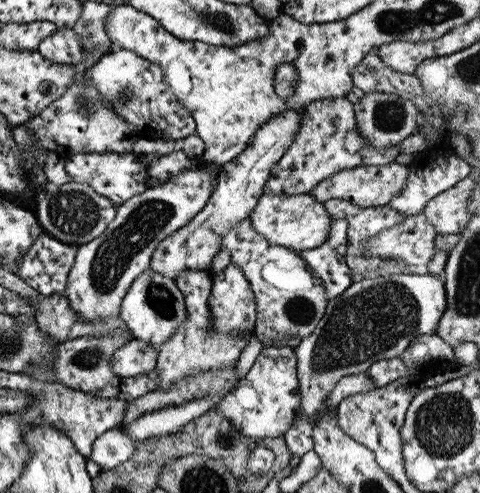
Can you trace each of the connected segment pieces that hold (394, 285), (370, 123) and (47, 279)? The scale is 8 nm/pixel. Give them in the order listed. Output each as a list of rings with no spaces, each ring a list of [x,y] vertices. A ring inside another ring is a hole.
[[[402,273],[393,276],[378,276],[353,283],[341,296],[330,300],[326,306],[324,316],[318,322],[318,328],[300,342],[300,346],[293,349],[296,359],[296,372],[299,384],[300,412],[288,426],[283,439],[289,453],[293,456],[302,456],[314,448],[312,440],[312,415],[316,415],[326,399],[330,397],[332,389],[340,378],[366,372],[373,362],[389,359],[401,355],[408,350],[412,340],[424,334],[436,334],[440,317],[446,310],[446,289],[444,282],[428,274]]]
[[[368,92],[353,104],[356,117],[356,128],[367,144],[374,148],[390,148],[401,140],[407,139],[416,130],[416,116],[419,110],[411,100],[406,100],[397,94],[389,92]]]
[[[44,232],[18,259],[16,276],[41,296],[64,295],[77,247]]]

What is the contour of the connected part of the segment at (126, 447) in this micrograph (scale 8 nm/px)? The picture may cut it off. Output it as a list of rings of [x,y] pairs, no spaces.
[[[112,429],[98,436],[93,442],[91,460],[103,470],[115,469],[120,463],[130,460],[137,441],[128,436],[124,429]]]

